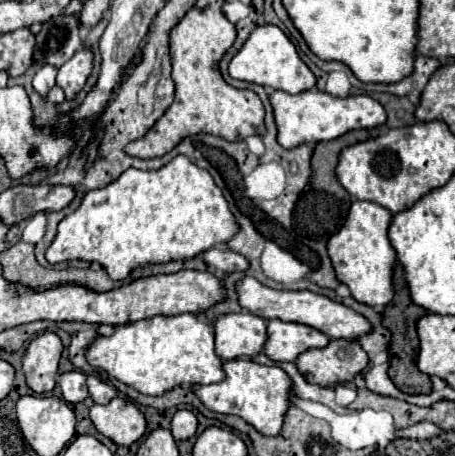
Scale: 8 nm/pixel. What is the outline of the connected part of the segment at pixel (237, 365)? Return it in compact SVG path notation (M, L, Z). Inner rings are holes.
M235 359L225 361L223 365L227 377L215 385L195 385L195 395L203 401L203 405L215 413L231 413L245 419L257 431L269 437L277 437L281 433L281 423L285 419L285 411L291 405L293 385L291 379L279 367L265 367L251 359Z

